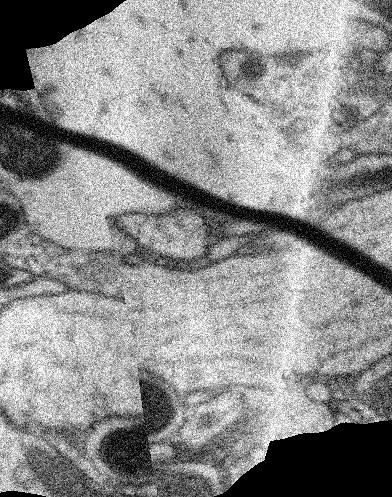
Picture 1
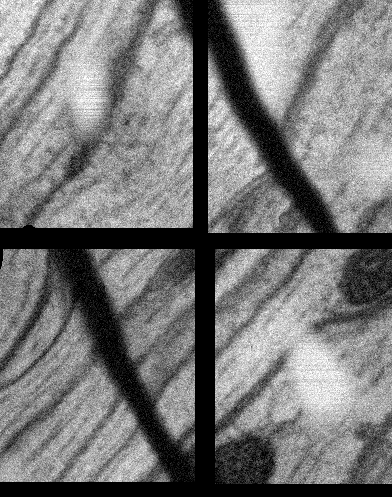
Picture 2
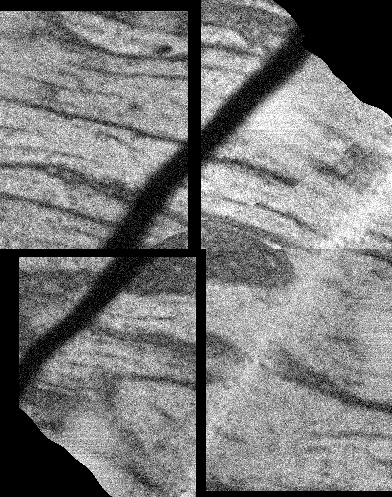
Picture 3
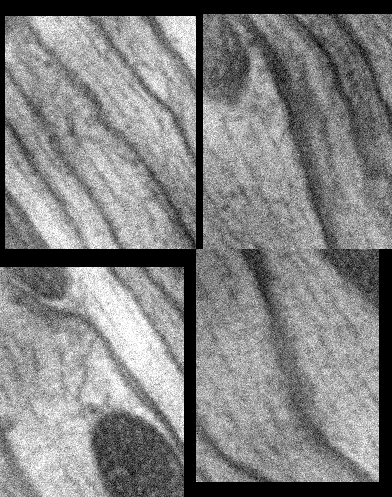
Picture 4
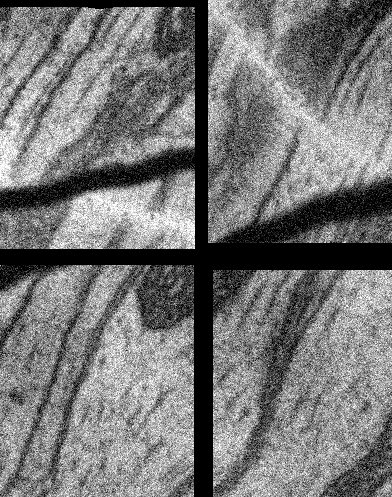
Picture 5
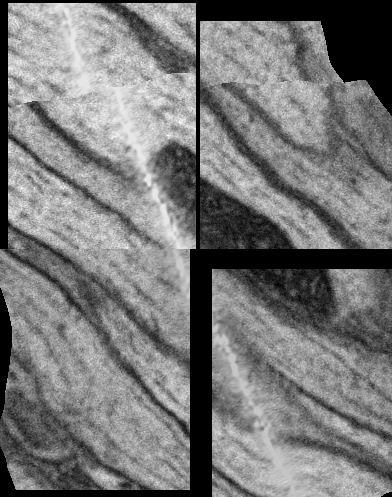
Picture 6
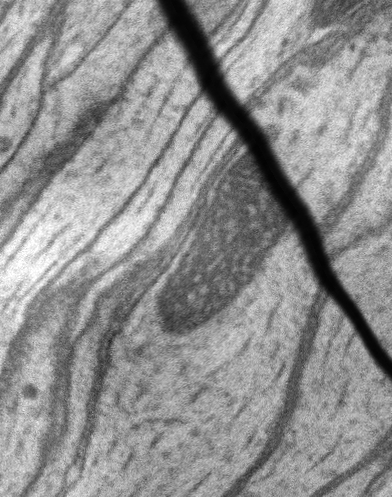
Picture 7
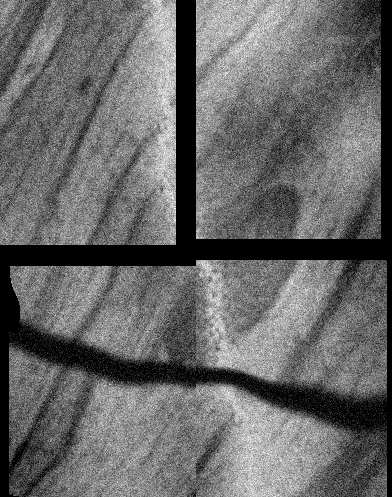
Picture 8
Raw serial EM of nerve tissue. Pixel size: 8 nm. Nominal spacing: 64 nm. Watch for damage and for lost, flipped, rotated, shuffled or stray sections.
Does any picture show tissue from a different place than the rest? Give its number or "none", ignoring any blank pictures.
1

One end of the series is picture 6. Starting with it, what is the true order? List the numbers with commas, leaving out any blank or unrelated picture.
6, 3, 8, 5, 7, 4, 2

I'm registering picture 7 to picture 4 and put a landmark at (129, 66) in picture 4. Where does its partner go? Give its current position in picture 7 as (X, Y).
(94, 40)

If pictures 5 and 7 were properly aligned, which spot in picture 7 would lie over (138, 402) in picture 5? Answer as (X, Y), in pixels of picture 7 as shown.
(185, 403)

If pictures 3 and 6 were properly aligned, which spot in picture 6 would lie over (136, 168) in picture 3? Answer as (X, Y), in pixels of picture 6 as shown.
(226, 429)

